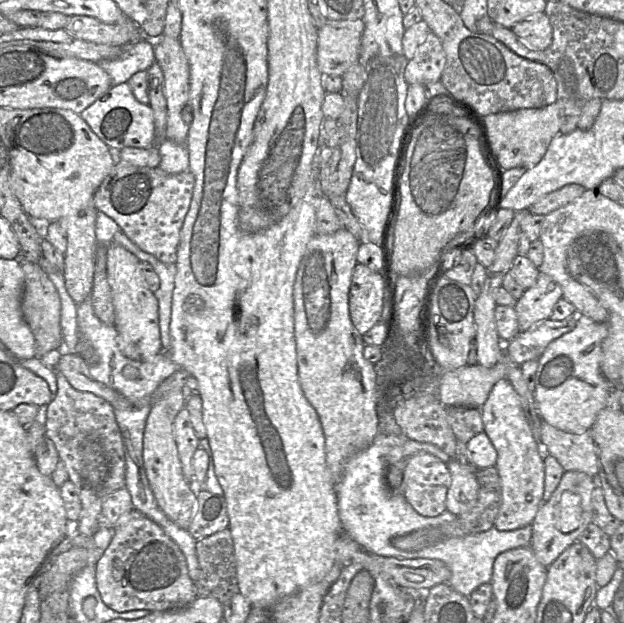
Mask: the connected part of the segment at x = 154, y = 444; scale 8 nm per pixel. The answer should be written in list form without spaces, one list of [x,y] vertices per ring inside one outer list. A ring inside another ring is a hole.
[[[182,390],[171,392],[151,405],[143,436],[143,464],[159,508],[176,525],[188,530],[197,506],[196,489],[182,472],[173,432],[175,417],[184,406]]]

